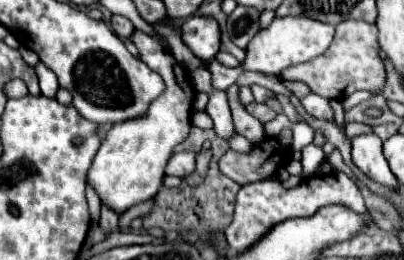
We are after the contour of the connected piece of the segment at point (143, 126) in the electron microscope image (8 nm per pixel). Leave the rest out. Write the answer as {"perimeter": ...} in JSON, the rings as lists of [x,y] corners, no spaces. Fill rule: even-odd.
{"perimeter":[[[134,31],[132,41],[140,51],[140,59],[150,69],[162,75],[166,91],[152,103],[146,117],[112,125],[88,171],[86,183],[96,191],[100,201],[106,207],[112,207],[112,211],[116,211],[118,215],[122,215],[132,205],[152,199],[162,187],[164,169],[172,155],[172,149],[188,135],[190,109],[194,99],[194,87],[190,83],[188,71],[156,39],[148,37],[142,31]]]}

